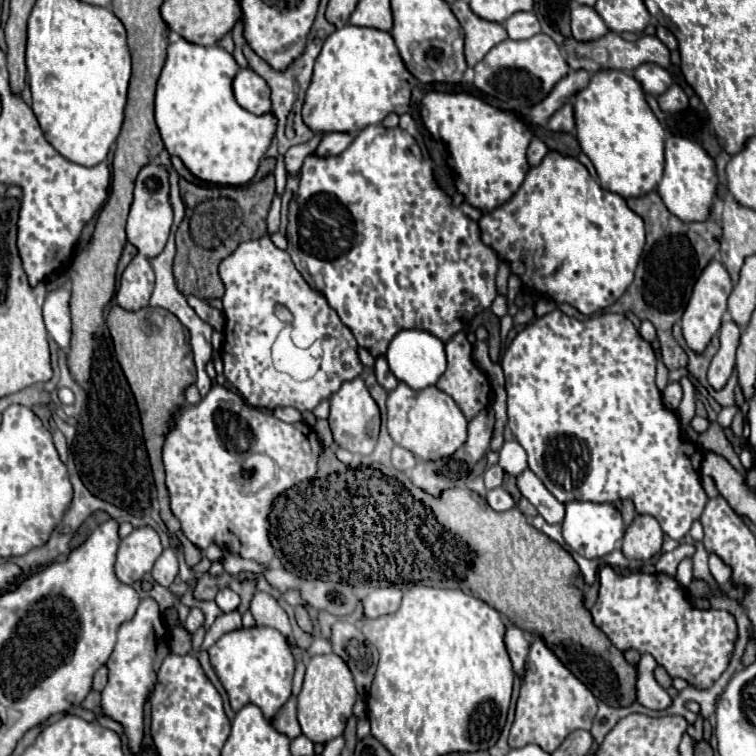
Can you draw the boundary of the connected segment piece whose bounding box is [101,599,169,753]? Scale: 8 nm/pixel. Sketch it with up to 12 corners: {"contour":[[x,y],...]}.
{"contour":[[153,599],[121,625],[101,691],[139,753],[143,705],[169,653]]}

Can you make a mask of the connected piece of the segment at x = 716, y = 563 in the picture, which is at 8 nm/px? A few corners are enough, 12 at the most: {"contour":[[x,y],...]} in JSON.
{"contour":[[715,553],[709,555],[711,575],[719,585],[731,581],[727,563]]}

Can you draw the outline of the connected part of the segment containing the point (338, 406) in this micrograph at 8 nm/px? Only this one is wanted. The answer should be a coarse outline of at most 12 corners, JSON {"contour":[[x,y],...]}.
{"contour":[[361,377],[331,395],[339,447],[369,455],[379,409]]}

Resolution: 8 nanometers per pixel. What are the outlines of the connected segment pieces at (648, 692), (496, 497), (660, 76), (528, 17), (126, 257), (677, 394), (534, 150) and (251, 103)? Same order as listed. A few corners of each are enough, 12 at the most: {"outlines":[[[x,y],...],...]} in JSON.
{"outlines":[[[655,659],[637,663],[637,699],[647,709],[669,707],[671,697],[653,677]],[[503,487],[487,491],[487,503],[495,511],[507,511],[515,505],[511,493]],[[653,63],[633,75],[649,95],[663,95],[673,85],[671,75]],[[521,11],[505,21],[509,39],[529,39],[541,31],[533,11]],[[129,242],[125,244],[116,271],[116,286],[121,275],[137,249]],[[678,382],[669,383],[662,393],[664,405],[672,410],[683,391]],[[535,137],[529,145],[527,159],[537,167],[547,155],[547,145]],[[249,67],[237,71],[233,93],[255,115],[269,111],[269,87]]]}

